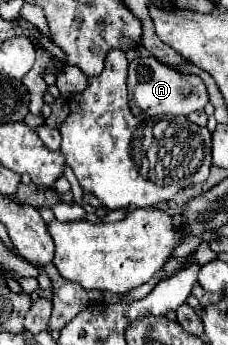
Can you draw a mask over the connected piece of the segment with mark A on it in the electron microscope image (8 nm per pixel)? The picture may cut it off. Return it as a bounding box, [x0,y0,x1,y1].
[127,56,209,118]

